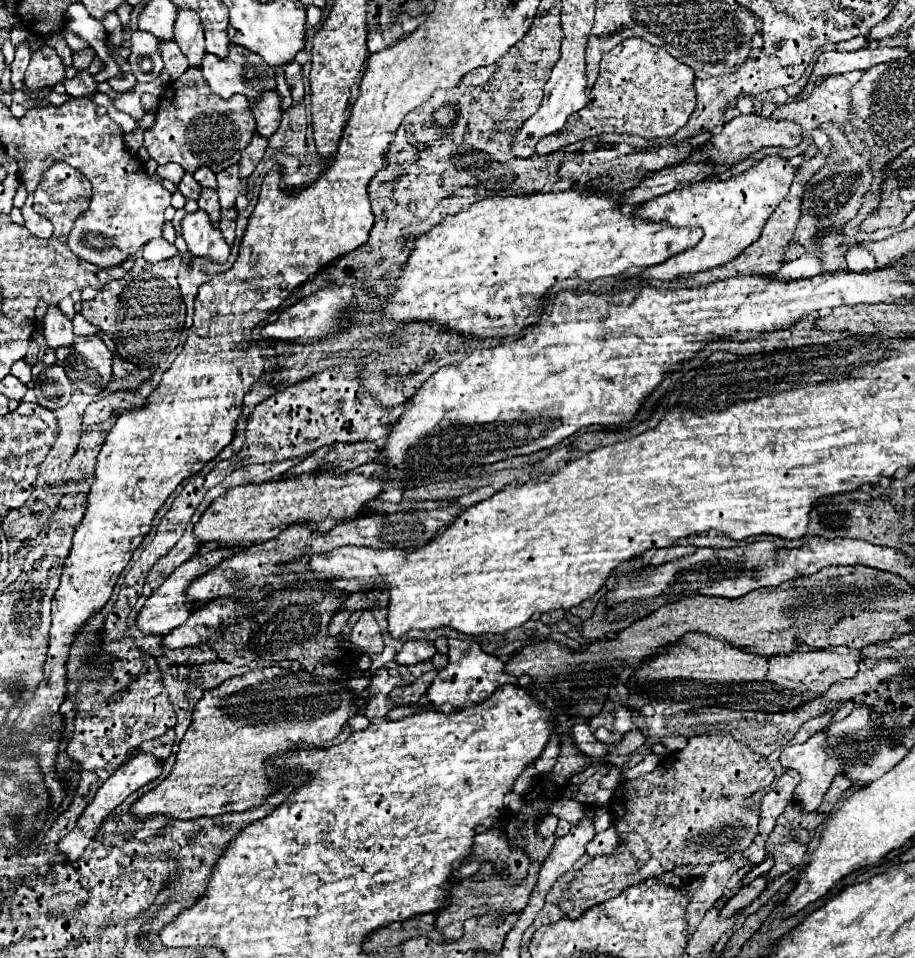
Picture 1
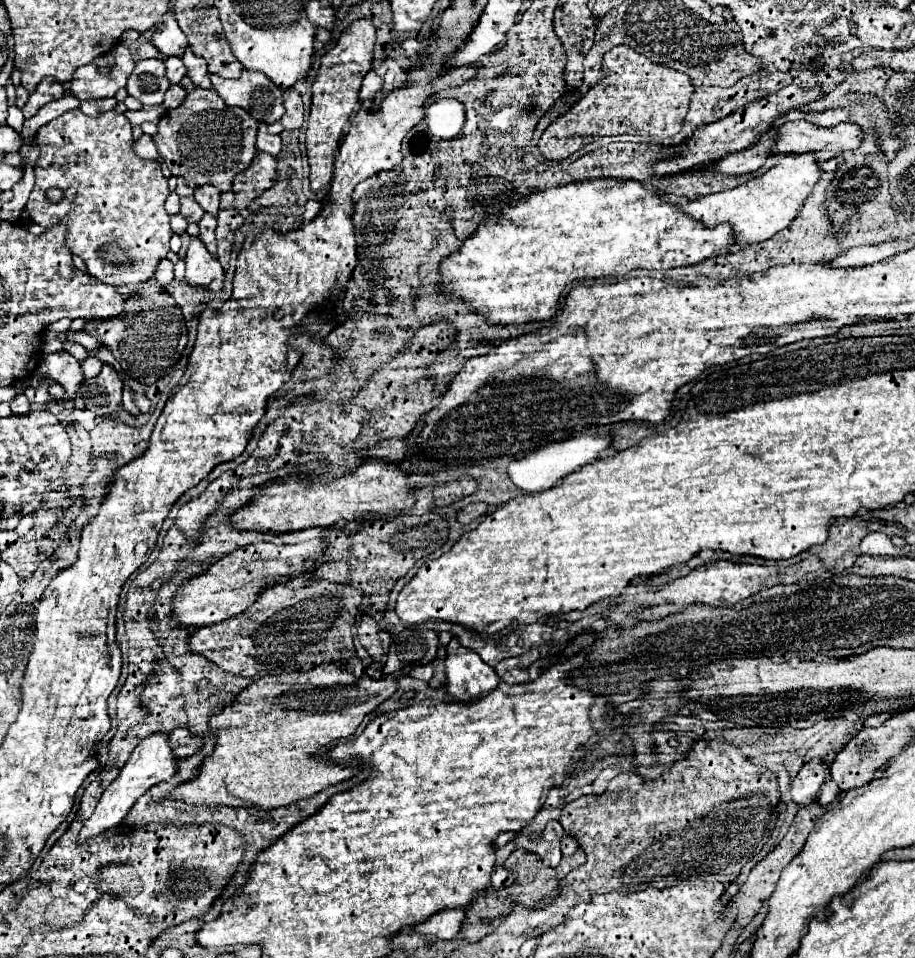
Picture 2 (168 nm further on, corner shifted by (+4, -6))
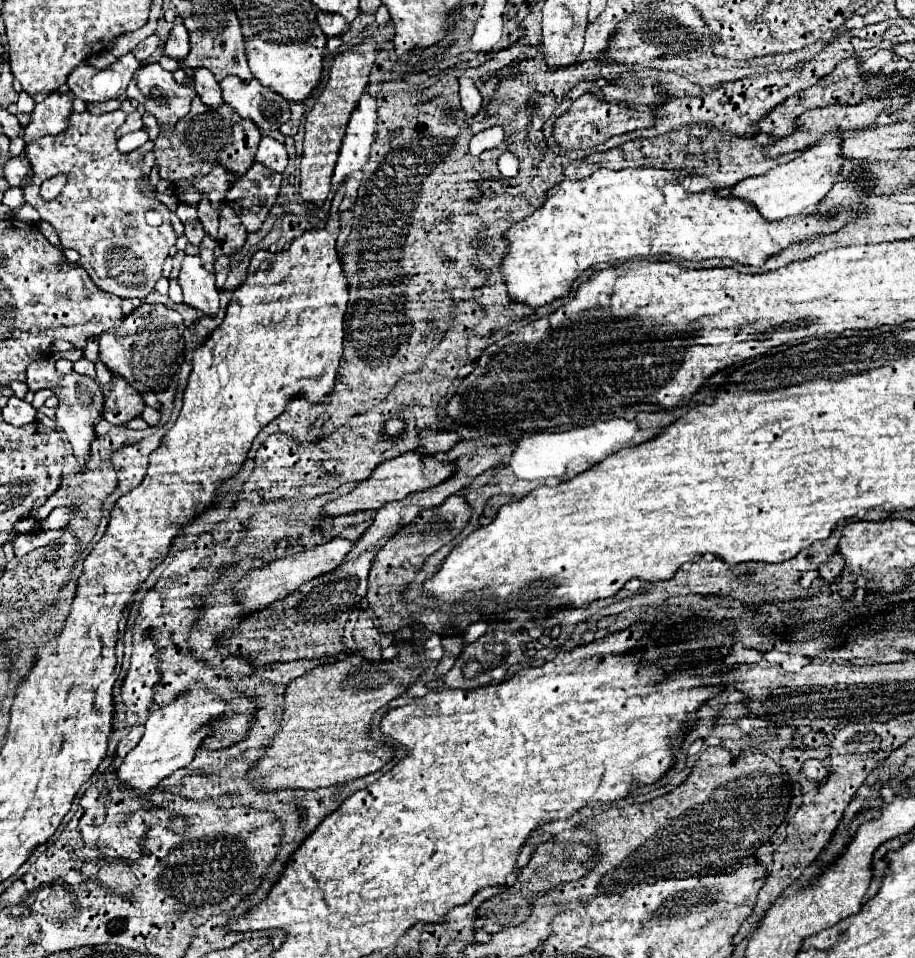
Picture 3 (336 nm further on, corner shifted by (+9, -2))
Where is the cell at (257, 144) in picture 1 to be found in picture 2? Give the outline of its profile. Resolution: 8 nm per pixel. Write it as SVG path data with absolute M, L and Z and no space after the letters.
M257 151L249 167L239 173L233 181L233 191L235 191L235 209L243 211L249 207L249 203L261 195L265 189L269 189L275 183L275 157L267 155L263 151Z

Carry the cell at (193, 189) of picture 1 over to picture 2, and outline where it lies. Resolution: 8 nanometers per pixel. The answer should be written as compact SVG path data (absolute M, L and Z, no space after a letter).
M181 197L181 215L191 223L191 221L199 221L203 215L203 209L195 203L193 197Z

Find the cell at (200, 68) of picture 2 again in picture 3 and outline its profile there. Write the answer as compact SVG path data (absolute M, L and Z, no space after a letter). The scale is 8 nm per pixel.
M204 69L194 71L194 75L196 75L194 87L196 87L202 103L208 107L220 107L224 103L224 99L222 99L222 91L220 91L220 85L214 79L214 75Z

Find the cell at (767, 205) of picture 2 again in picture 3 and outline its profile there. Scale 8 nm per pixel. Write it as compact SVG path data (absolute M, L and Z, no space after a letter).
M830 131L824 135L824 139L818 145L808 147L798 159L794 159L786 165L776 165L774 169L770 169L764 175L748 177L748 179L740 181L732 189L730 195L744 199L744 201L752 201L758 207L760 215L764 215L764 219L768 219L768 221L778 221L788 215L798 215L802 211L814 211L816 205L822 201L822 197L838 181L840 169L844 165L844 157L840 153L842 141L844 141L842 131L836 131L836 133Z

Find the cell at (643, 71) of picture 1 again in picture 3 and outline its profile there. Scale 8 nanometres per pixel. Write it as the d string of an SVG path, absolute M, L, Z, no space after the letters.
M582 95L580 99L576 99L572 103L572 107L562 117L558 117L558 121L554 125L554 137L562 149L588 149L588 147L596 147L596 145L608 141L614 135L650 127L654 123L656 123L656 117L652 111L638 113L626 105L598 101L594 95Z

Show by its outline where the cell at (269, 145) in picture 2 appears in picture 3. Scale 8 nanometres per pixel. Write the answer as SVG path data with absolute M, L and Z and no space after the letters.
M264 137L260 141L258 153L256 153L256 161L262 163L264 167L276 171L276 173L284 173L284 169L288 165L288 153L286 153L284 143L278 143L276 139Z

